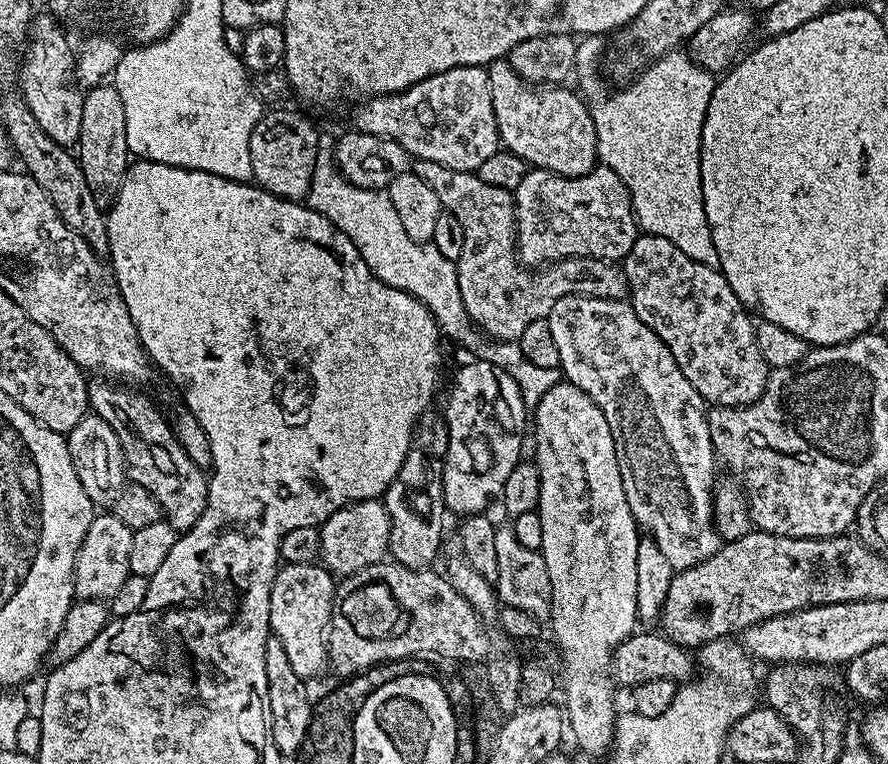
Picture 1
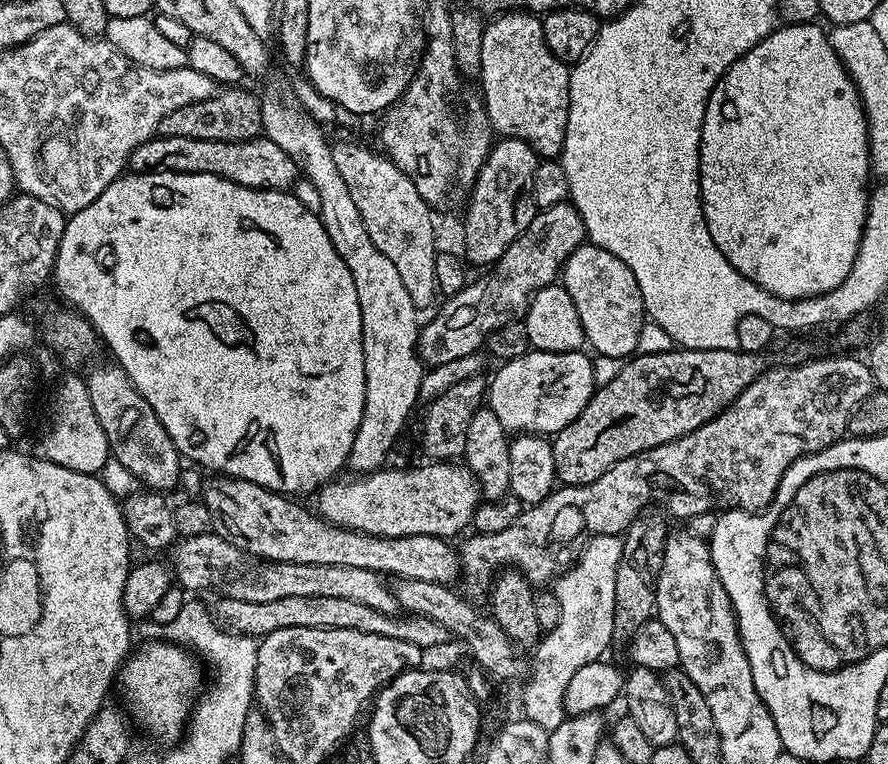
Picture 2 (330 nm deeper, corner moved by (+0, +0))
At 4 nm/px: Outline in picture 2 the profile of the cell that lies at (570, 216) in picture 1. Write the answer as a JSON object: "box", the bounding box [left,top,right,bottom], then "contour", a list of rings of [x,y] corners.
{"box":[418,202,585,365],"contour":[[[565,202],[558,206],[537,211],[536,216],[526,226],[526,230],[514,241],[506,251],[501,260],[496,261],[492,272],[485,280],[473,279],[458,294],[447,297],[444,305],[436,312],[432,321],[425,323],[420,330],[420,343],[418,351],[421,361],[425,365],[441,364],[451,362],[454,358],[463,358],[466,354],[474,354],[485,347],[489,334],[498,330],[498,326],[506,326],[519,321],[528,309],[529,300],[536,292],[557,283],[561,275],[564,262],[574,254],[574,250],[585,243],[584,219],[578,214],[575,203]]]}

